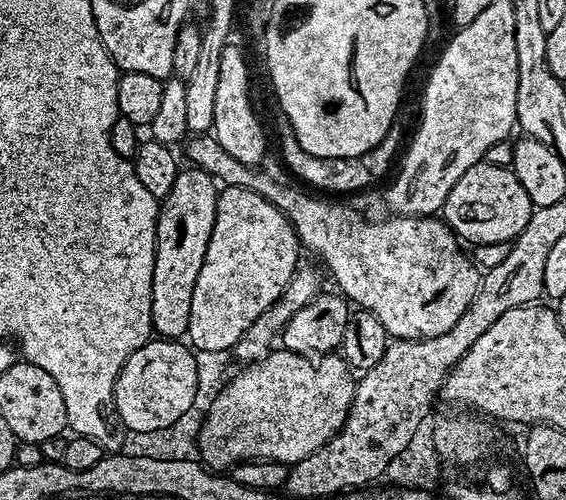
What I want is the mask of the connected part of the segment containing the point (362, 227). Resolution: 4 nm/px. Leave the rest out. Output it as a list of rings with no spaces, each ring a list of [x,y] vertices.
[[[194,135],[185,142],[186,157],[191,166],[200,168],[213,177],[215,182],[223,186],[244,187],[260,194],[268,203],[275,205],[294,226],[303,250],[311,249],[326,264],[328,272],[334,276],[337,292],[347,302],[355,301],[359,310],[366,310],[386,328],[391,338],[404,341],[432,339],[436,335],[444,335],[451,327],[456,327],[456,319],[468,311],[472,299],[478,294],[480,269],[465,253],[463,242],[457,233],[446,224],[445,220],[433,217],[399,217],[386,215],[383,221],[369,221],[361,217],[354,209],[346,205],[333,205],[333,200],[323,199],[309,192],[301,193],[298,189],[289,189],[281,185],[274,177],[261,173],[261,168],[240,163],[240,159],[232,159],[224,147],[212,135]]]

